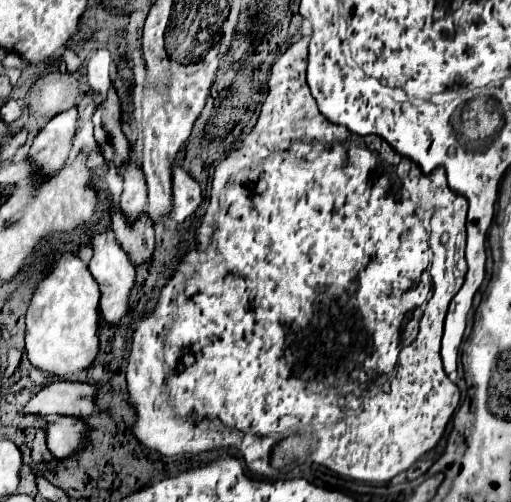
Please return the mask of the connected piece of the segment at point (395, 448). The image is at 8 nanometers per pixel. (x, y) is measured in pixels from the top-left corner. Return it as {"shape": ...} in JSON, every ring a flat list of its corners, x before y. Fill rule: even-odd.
{"shape":[[302,36,302,38,300,38,300,40,298,40,298,42,296,42,296,44,292,44,292,46,290,46,290,48,288,48,288,50,286,50,286,52,284,52,284,54,282,54,282,56,280,56,280,60,278,60,278,62,276,62,276,64,274,64,274,66,272,66,272,70,270,70,270,78,268,78,268,94,266,94,266,98,264,98,264,102,262,102,262,108,260,108,260,116,258,116,258,120,256,120,256,124,254,124,254,128,252,128,252,130,250,130,250,132,248,132,248,136,244,136,244,140,242,140,242,144,240,144,240,148,236,148,236,150,232,150,232,152,230,152,230,154,228,154,228,156,226,156,226,158,224,158,224,160,220,160,220,162,216,162,216,163,215,163,215,165,214,165,214,172,213,172,213,175,212,175,212,189,211,189,211,192,210,192,210,195,209,195,209,206,208,206,208,208,207,208,207,209,206,209,206,212,205,212,205,215,204,215,204,217,203,217,203,219,202,219,202,222,201,222,201,225,200,225,200,226,199,226,199,229,197,229,197,231,196,231,196,237,195,237,195,239,194,239,194,241,193,241,193,244,194,244,194,245,196,245,196,248,192,248,192,252,188,252,188,250,186,250,186,251,185,251,185,252,184,252,184,253,183,253,183,254,182,254,182,258,181,258,181,260,180,260,180,262,179,262,179,264,178,264,178,268,176,268,176,272,174,272,174,276,172,276,172,278,170,278,170,280,168,280,168,282,166,282,166,284,164,284,164,288,162,288,162,291,161,291,161,293,160,293,160,297,159,297,159,302,158,302,158,305,157,305,157,307,156,307,156,308,155,308,155,310,154,310,154,311,153,311,153,312,152,312,152,313,151,313,151,315,148,315,148,316,147,316,147,317,146,317,146,318,144,318,144,319,142,319,142,320,141,320,141,321,139,321,139,322,138,322,138,323,137,323,137,325,136,325,136,327,135,327,135,330,134,330,134,335,133,335,133,337,132,337,132,346,131,346,131,351,130,351,130,355,129,355,129,356,128,356,128,364,126,364,126,370,124,370,124,374,126,374,126,384,128,384,128,402,130,402,130,406,132,406,132,408,134,408,134,412,136,412,136,422,134,422,134,424,132,424,132,428,130,428,130,430,132,430,132,436,134,436,134,438,136,438,136,440,138,440,138,442,140,442,140,444,144,444,144,446,146,446,146,448,150,448,150,450,156,450,156,452,160,452,160,454,162,454,162,456,178,456,178,454,202,454,202,452,206,452,206,450,218,450,218,448,222,448,222,446,226,446,226,448,228,448,228,446,234,446,234,448,236,448,236,450,240,450,240,454,242,454,242,456,244,456,244,462,246,462,246,466,248,466,248,470,250,470,250,472,254,472,254,474,260,474,260,476,266,476,266,478,278,478,278,470,276,470,276,468,272,468,272,466,270,466,270,452,272,452,272,446,274,446,274,444,277,444,277,443,278,443,278,442,280,442,280,440,282,440,282,438,286,438,286,436,290,436,290,438,292,438,292,434,302,434,302,432,312,432,312,434,314,434,314,436,316,436,316,440,318,440,318,442,316,442,316,446,314,446,314,450,312,450,312,452,310,452,310,456,308,456,308,458,309,458,309,459,310,459,310,462,311,462,311,463,315,463,315,464,318,464,318,465,322,465,322,466,324,466,324,467,326,467,326,468,328,468,328,469,330,469,330,470,331,470,331,471,332,471,332,472,333,472,333,473,335,473,335,474,338,474,338,475,339,475,339,476,341,476,341,477,344,477,344,478,348,478,348,479,351,479,351,480,354,480,354,481,358,481,358,482,363,482,363,483,369,483,369,484,372,484,372,485,380,485,380,484,383,484,383,483,386,483,386,482,388,482,388,481,390,481,390,478,394,478,394,476,396,476,396,475,398,475,398,474,400,474,400,472,404,472,404,470,408,470,408,468,410,468,410,466,412,466,412,464,414,464,414,462,416,462,416,460,418,460,418,458,420,458,420,456,424,456,424,454,426,454,426,452,428,452,428,450,432,450,432,448,434,448,434,446,436,446,436,442,438,442,438,440,440,440,440,438,442,438,442,434,444,434,444,430,446,430,446,424,448,424,448,422,450,422,450,418,452,418,452,414,454,414,454,410,456,410,456,406,458,406,458,400,460,400,460,392,458,392,458,388,456,388,456,384,454,384,454,382,450,382,450,380,448,380,448,376,446,376,446,374,444,374,444,370,442,370,442,362,440,362,440,354,438,354,438,348,440,348,440,338,442,338,442,328,444,328,444,312,446,312,446,310,448,310,448,304,450,304,450,300,452,300,452,298,454,298,454,294,456,294,456,292,458,292,458,290,460,290,460,286,462,286,462,284,464,284,464,276,466,276,466,260,464,260,464,246,466,246,466,222,467,222,467,220,466,220,466,219,467,219,467,212,468,212,468,200,466,200,466,198,462,198,462,194,458,194,458,192,454,192,454,190,450,190,450,186,448,186,448,182,446,182,446,172,444,172,444,168,436,168,436,170,432,170,432,172,430,172,430,174,424,174,424,178,420,178,420,186,412,186,412,184,414,184,414,182,418,182,418,176,420,176,420,174,422,174,422,172,420,172,420,168,418,168,418,166,416,166,416,162,412,162,412,160,410,160,410,158,404,158,404,156,400,156,400,154,396,154,396,152,394,152,394,150,392,150,392,148,390,148,390,146,388,146,388,142,384,142,384,140,382,140,382,138,380,138,380,136,356,136,356,138,312,138,312,142,304,142,304,138,296,138,296,142,288,142,288,146,280,146,280,150,272,150,272,134,348,134,348,128,346,128,346,126,338,126,338,124,332,124,332,122,330,122,330,120,326,120,326,118,324,118,324,116,322,116,322,114,320,114,320,110,318,110,318,106,316,106,316,100,314,100,314,98,312,98,312,94,310,94,310,90,308,90,308,84,306,84,306,82,304,82,304,68,306,68,306,58,308,58,308,42,310,42,310,36],[412,196,418,196,418,198,420,198,420,200,416,200,416,204,420,204,420,206,424,206,424,208,426,208,426,210,424,210,424,209,422,209,422,208,421,208,421,207,416,207,416,206,413,206,413,205,412,205],[429,224,432,224,432,236,430,236,430,238,432,238,432,252,434,252,434,260,432,260,432,280,434,280,434,294,432,294,432,298,430,298,430,300,428,300,428,304,426,304,426,310,424,310,424,314,422,314,422,320,420,320,420,328,418,328,418,334,416,334,416,338,414,338,414,340,412,340,412,342,410,342,410,344,408,344,408,346,412,346,412,350,420,350,420,346,424,346,424,348,422,348,422,352,424,352,424,354,422,354,422,356,424,356,424,358,422,358,422,362,424,362,424,364,422,364,422,388,420,388,420,386,418,386,418,392,420,392,420,402,416,402,416,374,414,374,414,384,412,384,412,382,410,382,410,380,412,380,412,376,410,376,410,374,404,374,404,376,402,376,402,374,400,374,400,366,398,366,398,358,400,358,400,352,402,352,402,350,408,350,408,346,404,346,404,348,402,348,402,332,404,332,404,328,406,328,406,324,408,324,408,322,410,322,410,318,412,318,412,314,414,314,414,310,416,310,416,308,420,308,420,306,422,306,422,304,424,304,424,298,426,298,426,294,424,294,424,288,421,288,421,287,422,287,422,286,425,286,425,292,426,292,426,293,428,293,428,292,429,292,429,290,430,290,430,286,431,286,431,276,430,276,430,274,429,274,429,266,430,266,430,262,431,262,431,253,430,253,430,247,429,247,429,232,428,232,428,229,429,229],[428,342,432,342,432,346,436,346,436,348,434,348,434,388,432,388,432,390,428,390,428,392,424,392,424,376,428,376,428,370,426,370,426,366,428,366,428,358,426,358,426,350,428,350],[228,410,244,410,244,414,238,414,238,416,234,416,234,414,228,414]]}

